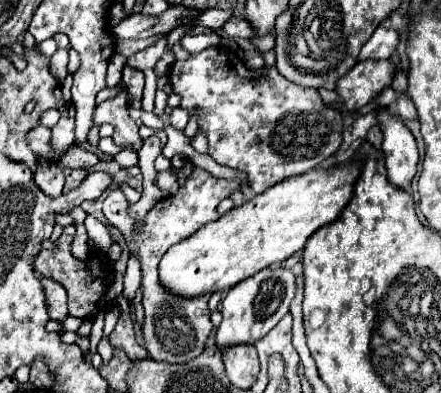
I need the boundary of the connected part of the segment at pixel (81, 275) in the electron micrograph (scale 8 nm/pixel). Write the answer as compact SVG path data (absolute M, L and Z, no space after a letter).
M69 224L69 226L63 228L63 234L55 242L55 248L53 250L41 250L35 256L33 270L39 276L51 278L51 280L59 282L61 286L65 286L65 290L69 294L69 314L71 316L77 316L81 320L85 320L85 318L91 318L93 320L101 312L107 312L109 310L111 300L107 298L107 292L109 292L109 286L111 286L113 278L115 278L115 270L109 266L107 256L101 256L101 254L91 254L89 260L75 258L73 252L71 252L73 238L75 238L75 224Z

